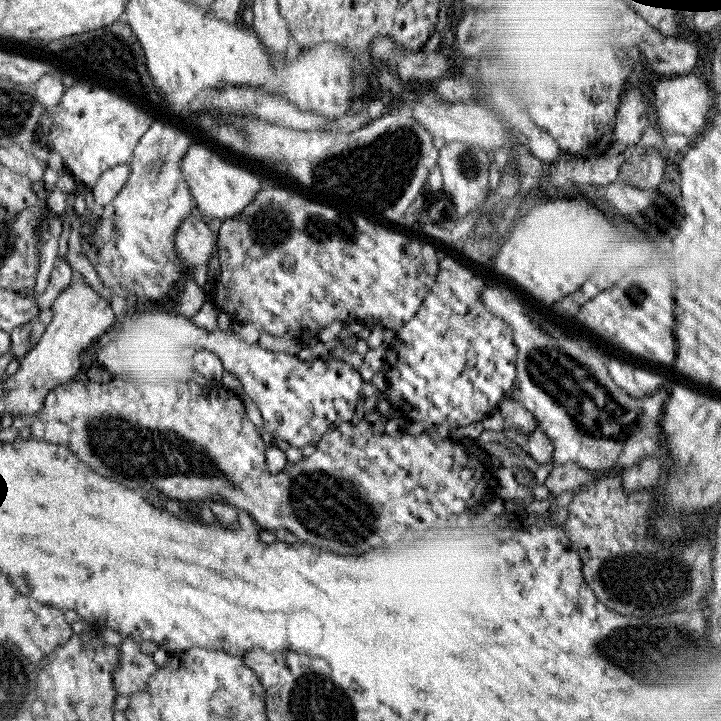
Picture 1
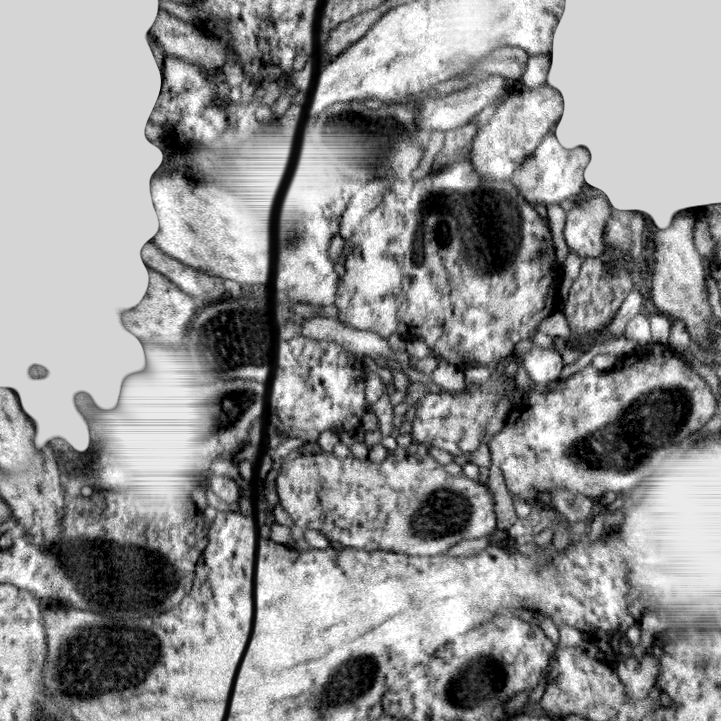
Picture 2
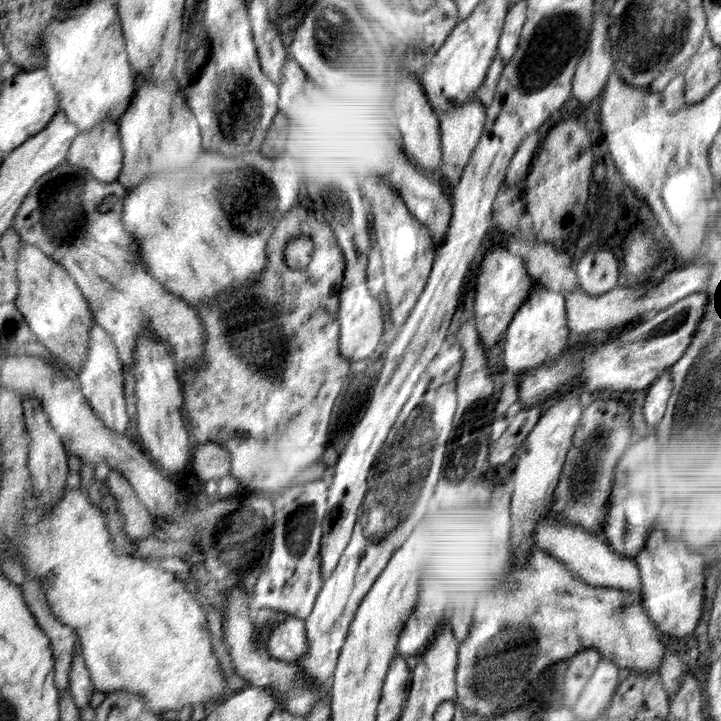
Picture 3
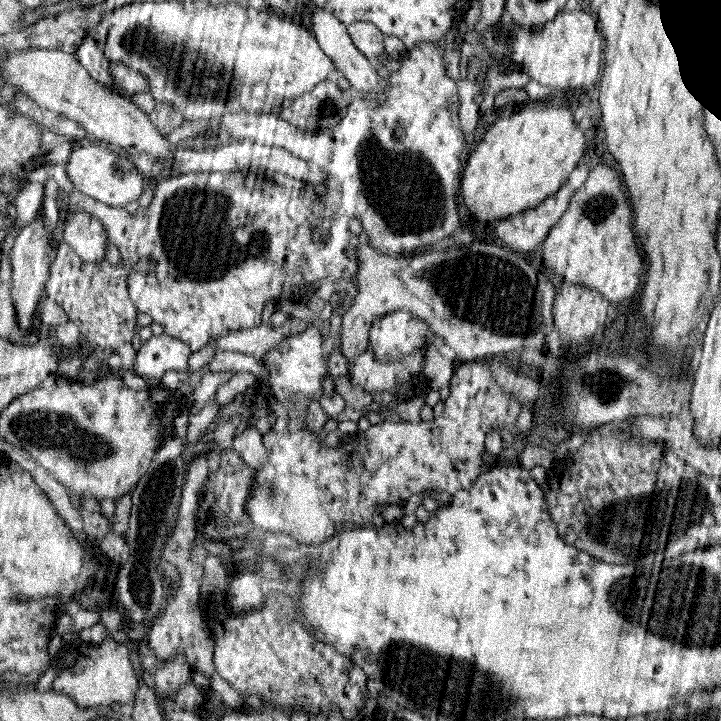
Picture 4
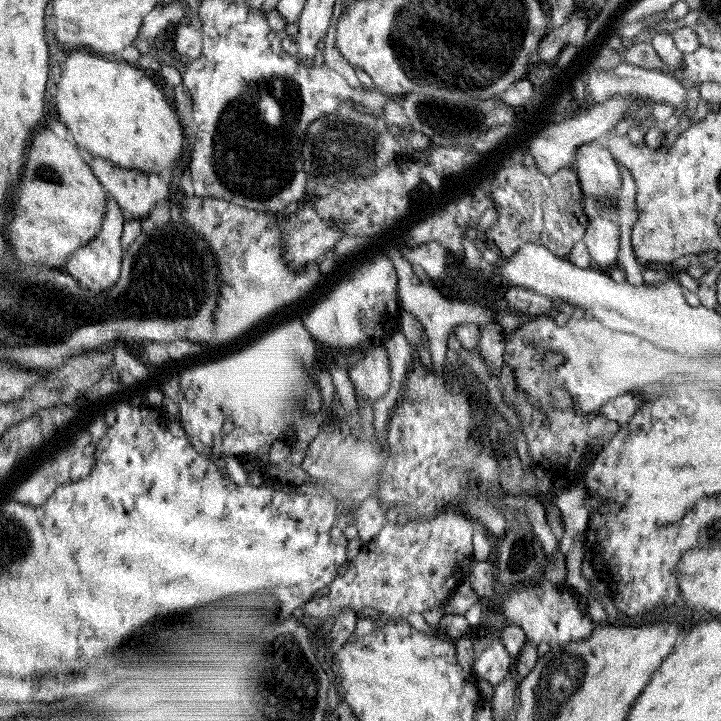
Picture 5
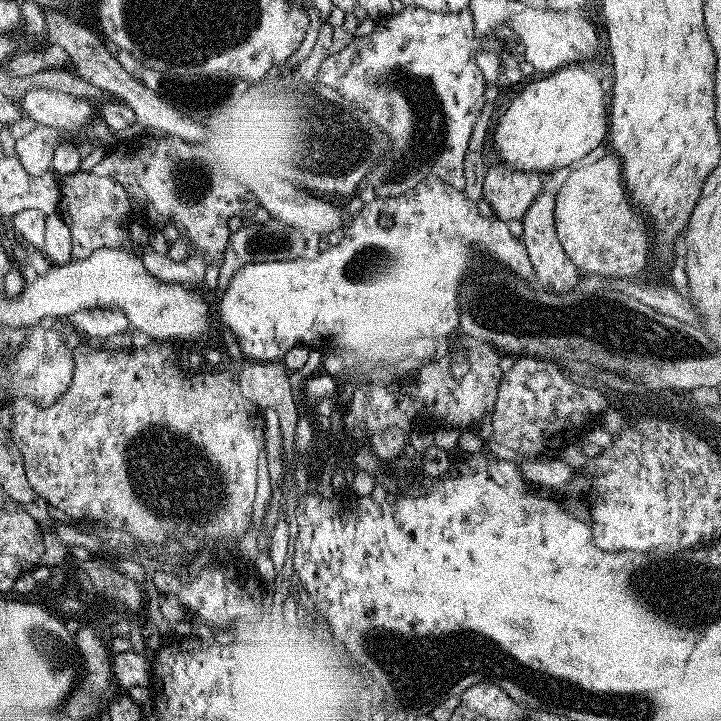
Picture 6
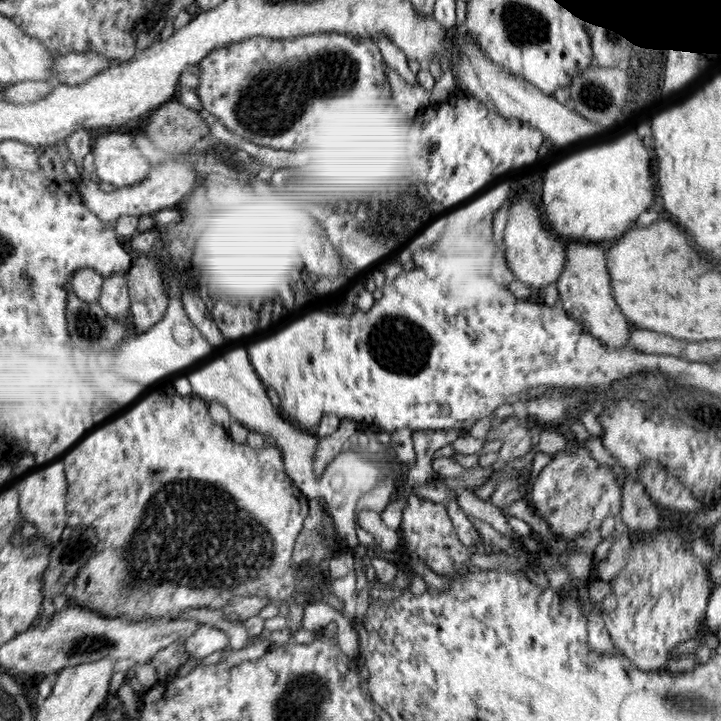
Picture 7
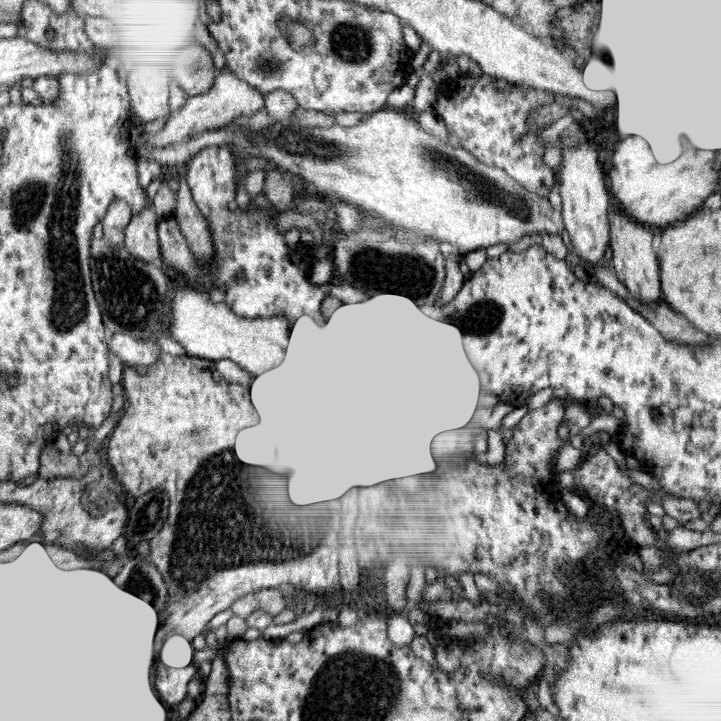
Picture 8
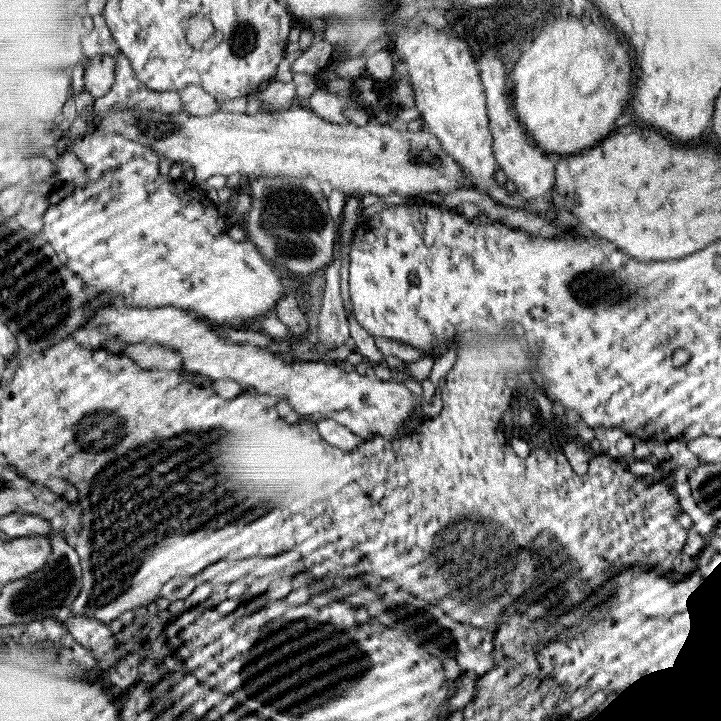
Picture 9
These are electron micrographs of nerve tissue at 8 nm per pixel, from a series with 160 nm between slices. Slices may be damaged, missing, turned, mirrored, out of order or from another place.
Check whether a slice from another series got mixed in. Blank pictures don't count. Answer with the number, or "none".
3

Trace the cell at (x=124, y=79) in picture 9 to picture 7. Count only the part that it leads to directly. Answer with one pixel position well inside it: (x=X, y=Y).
(x=171, y=182)

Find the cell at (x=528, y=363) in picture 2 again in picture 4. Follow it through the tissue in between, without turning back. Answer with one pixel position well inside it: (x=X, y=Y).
(x=162, y=352)

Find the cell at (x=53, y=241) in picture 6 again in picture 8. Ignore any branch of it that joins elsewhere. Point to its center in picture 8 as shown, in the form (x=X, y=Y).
(x=141, y=237)

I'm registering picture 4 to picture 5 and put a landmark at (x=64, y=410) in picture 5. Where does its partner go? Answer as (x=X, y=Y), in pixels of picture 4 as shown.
(x=631, y=425)

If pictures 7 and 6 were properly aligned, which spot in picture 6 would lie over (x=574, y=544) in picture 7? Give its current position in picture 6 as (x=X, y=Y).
(x=566, y=463)

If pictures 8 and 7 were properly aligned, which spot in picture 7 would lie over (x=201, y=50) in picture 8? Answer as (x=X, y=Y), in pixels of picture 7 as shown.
(x=183, y=111)

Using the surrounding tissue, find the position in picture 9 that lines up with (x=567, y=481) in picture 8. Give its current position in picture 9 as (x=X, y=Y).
(x=499, y=422)

